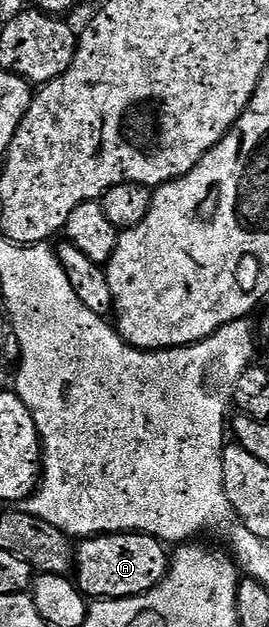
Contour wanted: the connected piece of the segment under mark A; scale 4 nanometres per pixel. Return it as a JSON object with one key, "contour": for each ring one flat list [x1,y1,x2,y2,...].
{"contour":[[112,532,82,539,75,548,75,583,86,597,94,601,142,596,169,572,171,556,165,551,167,548,162,541,144,536,142,532]]}

